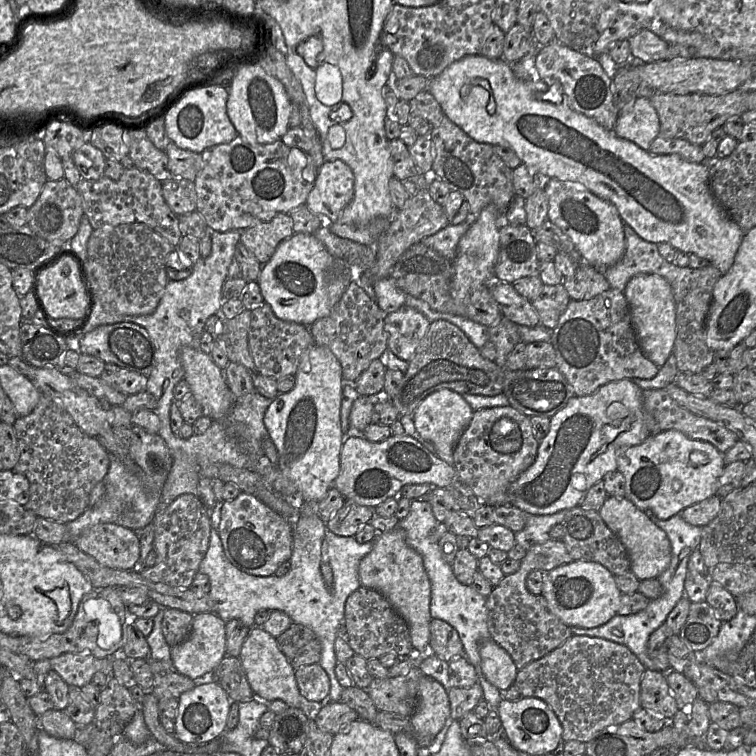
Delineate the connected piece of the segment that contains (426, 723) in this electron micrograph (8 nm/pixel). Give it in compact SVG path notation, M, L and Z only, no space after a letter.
M424 675L419 683L419 700L412 725L419 736L436 736L450 717L450 702L443 685Z

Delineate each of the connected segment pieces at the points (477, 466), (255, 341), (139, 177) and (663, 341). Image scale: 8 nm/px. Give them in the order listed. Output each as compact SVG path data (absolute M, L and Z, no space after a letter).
M509 405L479 409L454 448L453 466L459 480L485 505L507 505L509 486L534 463L538 447L530 417Z
M267 303L250 310L250 326L248 331L248 348L259 374L281 380L286 376L295 376L303 353L314 344L313 338L306 326L278 319Z
M137 167L125 169L118 180L102 176L97 180L84 180L75 187L82 199L84 215L94 230L104 226L143 223L177 248L182 232L179 218L173 213L162 195L162 183L152 174Z
M638 274L630 279L623 293L641 350L655 365L663 366L673 352L676 339L677 303L671 285L660 275Z

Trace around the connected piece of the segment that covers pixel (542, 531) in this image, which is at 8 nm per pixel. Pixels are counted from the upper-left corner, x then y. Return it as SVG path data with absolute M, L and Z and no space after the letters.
M562 510L549 515L530 514L526 526L519 532L515 532L518 545L525 550L532 546L544 543L550 539L550 530L556 524L563 523L568 510Z

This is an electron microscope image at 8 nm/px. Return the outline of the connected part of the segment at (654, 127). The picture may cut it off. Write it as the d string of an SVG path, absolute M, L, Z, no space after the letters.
M637 97L627 109L620 111L613 132L620 138L629 140L648 151L654 139L660 135L661 123L650 99Z

